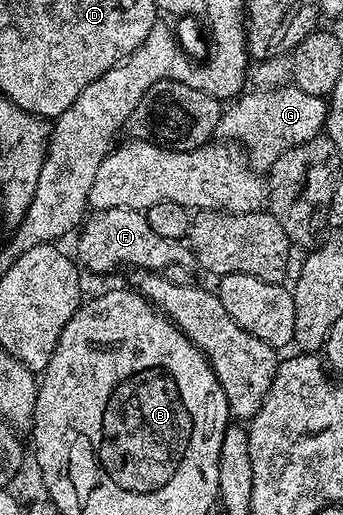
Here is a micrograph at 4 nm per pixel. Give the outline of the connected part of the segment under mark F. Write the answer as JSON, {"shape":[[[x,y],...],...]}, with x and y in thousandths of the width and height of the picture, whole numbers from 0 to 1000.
{"shape":[[[289,406],[265,412],[224,447],[227,491],[222,507],[242,524],[321,530],[353,515],[394,515],[402,526],[469,526],[493,513],[569,513],[566,493],[531,468],[475,464],[431,441],[423,412],[399,406]]]}

